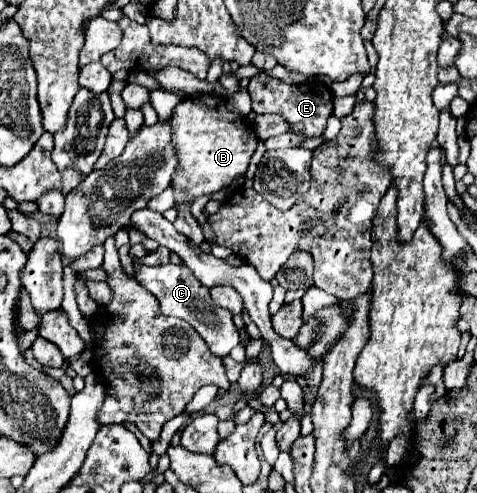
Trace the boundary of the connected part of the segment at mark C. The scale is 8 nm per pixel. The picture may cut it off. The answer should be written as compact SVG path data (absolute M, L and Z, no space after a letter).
M133 263L133 277L135 281L145 287L149 293L155 295L155 299L159 301L159 309L165 315L173 315L179 317L183 321L187 321L195 331L199 331L199 335L203 337L203 341L207 343L207 347L217 355L217 357L227 357L229 351L239 345L239 331L231 321L231 313L221 309L219 305L213 303L209 289L193 275L193 271L187 265L141 265L141 263Z

